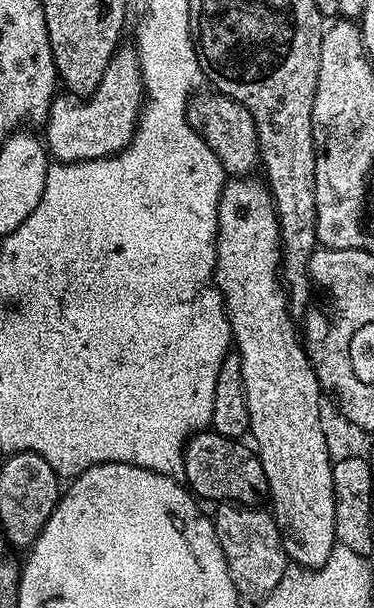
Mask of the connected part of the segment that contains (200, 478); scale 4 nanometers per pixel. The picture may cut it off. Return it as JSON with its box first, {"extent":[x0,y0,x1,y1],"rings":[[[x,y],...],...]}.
{"extent":[183,428,269,507],"rings":[[[208,428],[192,436],[183,450],[183,478],[196,499],[212,498],[212,503],[224,500],[240,502],[242,506],[262,507],[269,498],[269,480],[258,453],[246,441],[226,438]]]}

